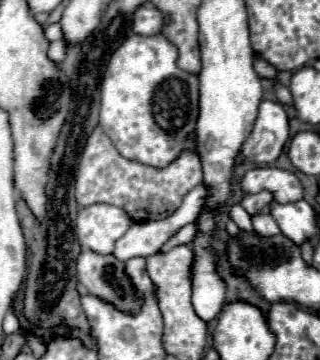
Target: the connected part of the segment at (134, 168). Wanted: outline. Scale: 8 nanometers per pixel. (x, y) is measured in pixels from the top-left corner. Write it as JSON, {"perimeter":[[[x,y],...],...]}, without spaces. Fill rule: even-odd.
{"perimeter":[[[97,126],[89,136],[81,162],[79,174],[75,184],[75,198],[81,206],[91,206],[97,202],[113,204],[129,212],[135,222],[145,220],[161,220],[175,212],[183,200],[183,196],[203,180],[201,160],[195,152],[183,152],[173,164],[167,168],[153,168],[139,162],[131,162],[123,158],[107,134]]]}

